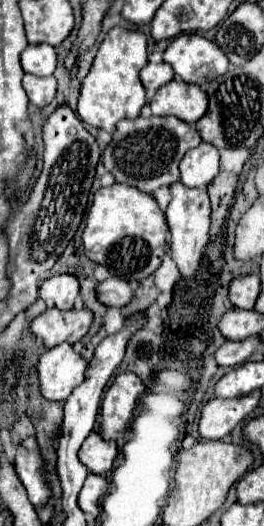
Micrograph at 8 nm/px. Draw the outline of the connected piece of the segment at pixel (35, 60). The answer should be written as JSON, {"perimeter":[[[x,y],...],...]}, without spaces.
{"perimeter":[[[39,43],[39,45],[27,45],[25,51],[21,53],[21,65],[25,73],[37,75],[37,77],[47,77],[53,75],[55,71],[55,49],[51,45]]]}

